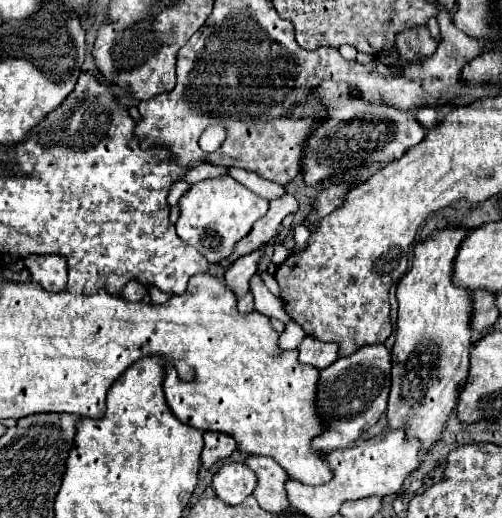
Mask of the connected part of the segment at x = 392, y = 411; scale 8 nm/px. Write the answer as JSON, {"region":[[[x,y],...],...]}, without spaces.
{"region":[[[445,226],[431,238],[419,242],[413,248],[413,264],[397,286],[399,316],[393,346],[391,394],[385,416],[389,418],[389,428],[405,426],[425,448],[441,438],[469,370],[473,294],[453,284],[453,260],[467,234],[469,230],[463,226]]]}

